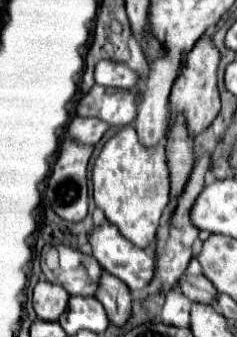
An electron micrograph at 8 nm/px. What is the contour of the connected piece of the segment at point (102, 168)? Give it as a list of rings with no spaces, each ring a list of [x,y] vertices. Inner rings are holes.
[[[124,126],[102,148],[92,168],[94,202],[106,218],[118,226],[122,236],[138,248],[146,248],[156,236],[160,216],[170,202],[170,174],[166,166],[164,142],[156,146],[142,146],[134,126]]]

